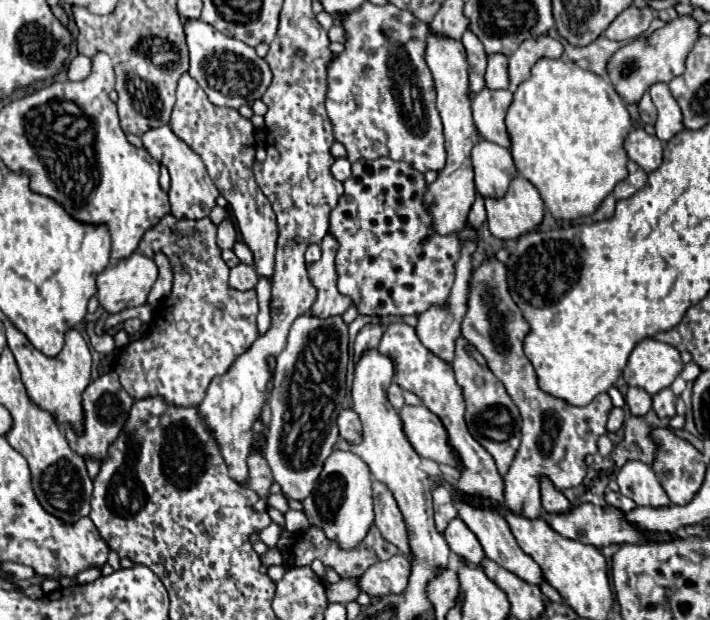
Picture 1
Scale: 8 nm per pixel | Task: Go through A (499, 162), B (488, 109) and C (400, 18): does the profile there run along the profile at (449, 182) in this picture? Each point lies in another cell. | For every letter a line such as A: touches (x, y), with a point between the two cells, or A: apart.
A: touches (472, 164)
B: touches (473, 119)
C: touches (436, 101)

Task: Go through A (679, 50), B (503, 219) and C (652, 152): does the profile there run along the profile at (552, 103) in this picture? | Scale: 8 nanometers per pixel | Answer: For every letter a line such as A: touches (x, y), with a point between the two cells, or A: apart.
A: touches (615, 90)
B: touches (536, 189)
C: touches (623, 143)

